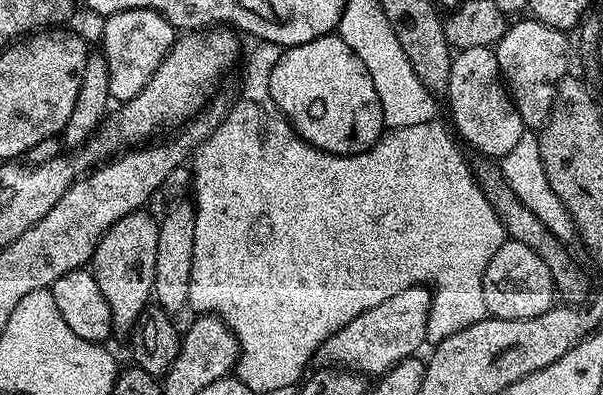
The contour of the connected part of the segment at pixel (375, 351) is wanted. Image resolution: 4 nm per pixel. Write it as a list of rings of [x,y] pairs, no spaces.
[[[425,286],[406,287],[406,291],[390,295],[390,299],[378,303],[378,307],[370,307],[370,311],[362,311],[358,319],[350,319],[346,327],[330,335],[320,348],[319,360],[324,360],[325,366],[343,366],[345,370],[361,375],[383,375],[402,359],[417,356],[420,348],[426,345],[431,306],[432,294]]]

